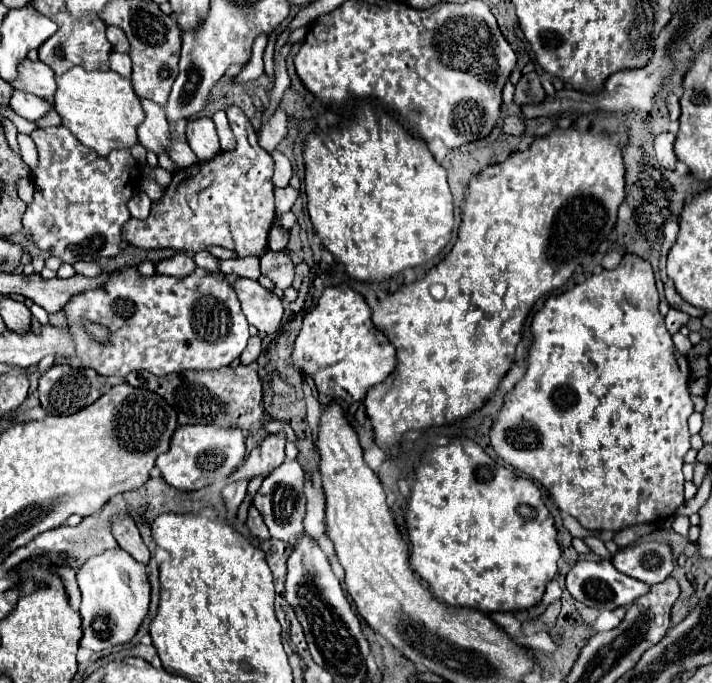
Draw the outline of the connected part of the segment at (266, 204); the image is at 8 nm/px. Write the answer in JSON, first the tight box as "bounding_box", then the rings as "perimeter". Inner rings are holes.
{"bounding_box":[125,105,275,257],"perimeter":[[[231,105],[227,107],[227,117],[229,125],[235,133],[237,147],[235,151],[221,151],[215,155],[211,161],[197,163],[193,167],[181,169],[173,175],[171,185],[165,189],[163,197],[151,205],[151,215],[145,221],[129,219],[125,223],[125,239],[131,245],[143,247],[143,249],[155,249],[155,247],[171,247],[177,251],[187,251],[187,253],[197,253],[205,249],[207,245],[219,245],[225,249],[231,249],[237,253],[237,257],[247,257],[247,255],[265,255],[269,251],[267,247],[267,235],[275,219],[275,203],[273,203],[273,167],[275,161],[273,157],[259,145],[257,133],[253,131],[249,119],[245,113]]]}

